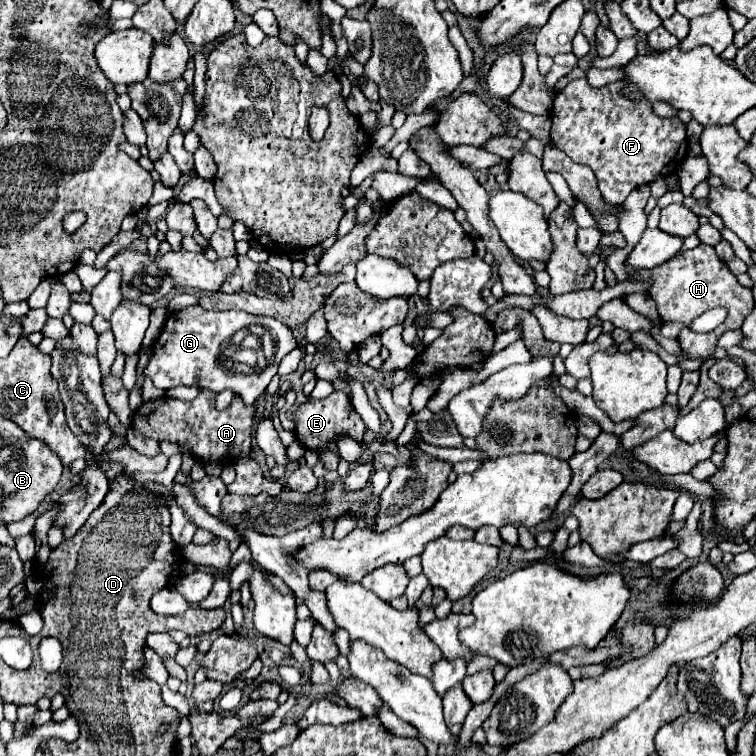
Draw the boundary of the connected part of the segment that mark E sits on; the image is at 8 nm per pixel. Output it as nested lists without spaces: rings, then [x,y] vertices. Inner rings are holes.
[[[332,392],[330,396],[326,396],[322,400],[310,400],[302,406],[298,406],[294,422],[296,422],[298,442],[310,450],[318,450],[318,448],[326,446],[336,436],[350,436],[360,442],[366,432],[366,426],[364,426],[360,414],[352,408],[352,402],[346,392]]]

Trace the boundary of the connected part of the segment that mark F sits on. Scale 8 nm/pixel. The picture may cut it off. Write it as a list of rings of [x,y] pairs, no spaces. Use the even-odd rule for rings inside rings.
[[[584,78],[582,80],[572,80],[564,90],[560,90],[554,98],[554,108],[552,108],[552,128],[550,128],[550,138],[552,144],[562,150],[566,156],[572,158],[576,164],[584,164],[592,168],[596,180],[598,180],[598,190],[602,194],[602,200],[610,206],[622,204],[624,198],[638,186],[648,184],[658,178],[666,178],[666,174],[674,174],[682,160],[688,156],[688,142],[686,142],[686,124],[678,118],[660,118],[654,114],[652,106],[644,102],[634,102],[626,98],[620,90],[624,84],[614,82],[606,84],[602,88],[590,86]]]

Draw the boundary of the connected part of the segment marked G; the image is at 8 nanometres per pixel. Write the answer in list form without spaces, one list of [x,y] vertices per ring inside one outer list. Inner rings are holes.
[[[200,304],[188,306],[180,312],[172,312],[164,324],[162,334],[158,340],[152,344],[152,354],[146,364],[144,378],[150,378],[156,388],[160,390],[170,390],[174,386],[198,386],[198,388],[208,388],[212,392],[220,390],[234,390],[238,396],[242,396],[244,404],[254,404],[270,380],[274,378],[280,360],[296,348],[296,338],[290,332],[290,328],[284,328],[278,320],[272,320],[268,316],[252,316],[246,312],[238,310],[228,310],[228,312],[214,312],[214,310],[204,310]],[[252,324],[260,324],[262,328],[270,330],[274,346],[276,346],[276,356],[274,362],[268,364],[264,370],[254,372],[254,374],[226,374],[228,370],[224,368],[220,360],[220,348],[242,328],[248,328]]]

